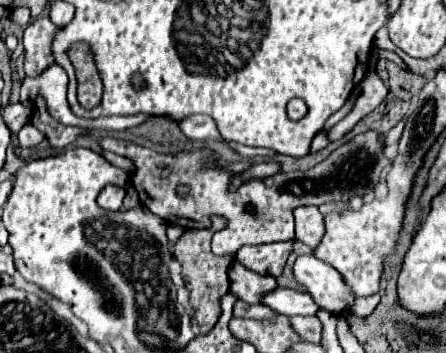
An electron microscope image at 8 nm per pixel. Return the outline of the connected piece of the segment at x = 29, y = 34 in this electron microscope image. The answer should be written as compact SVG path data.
M48 19L32 21L24 31L24 71L26 75L34 77L54 63L52 59L52 39L58 27Z

